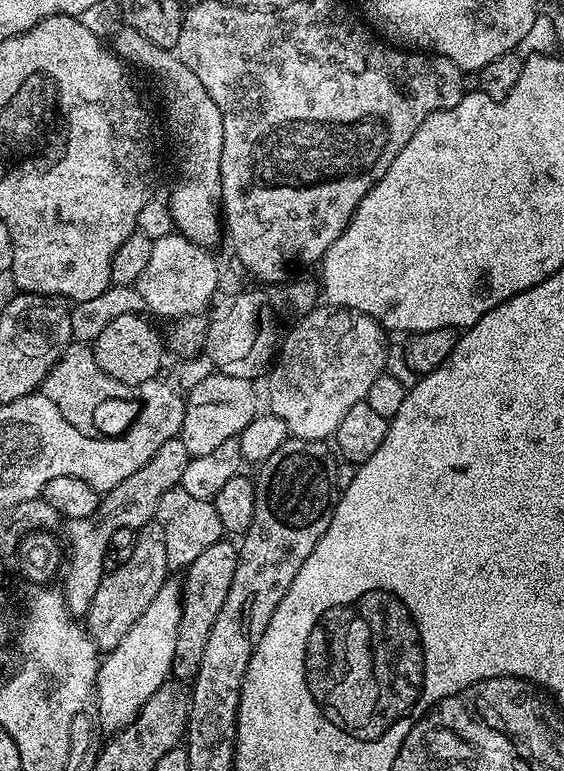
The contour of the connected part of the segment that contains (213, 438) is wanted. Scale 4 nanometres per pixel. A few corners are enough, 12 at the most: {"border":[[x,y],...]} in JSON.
{"border":[[220,371],[187,389],[189,457],[237,439],[258,415],[253,381]]}

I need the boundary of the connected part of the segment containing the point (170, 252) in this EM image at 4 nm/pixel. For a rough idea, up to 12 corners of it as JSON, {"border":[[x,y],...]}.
{"border":[[175,230],[134,288],[153,317],[203,313],[220,268]]}

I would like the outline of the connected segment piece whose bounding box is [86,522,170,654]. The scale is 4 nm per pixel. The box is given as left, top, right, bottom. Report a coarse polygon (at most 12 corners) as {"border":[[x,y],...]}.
{"border":[[158,523],[105,572],[86,613],[101,653],[126,638],[170,578]]}

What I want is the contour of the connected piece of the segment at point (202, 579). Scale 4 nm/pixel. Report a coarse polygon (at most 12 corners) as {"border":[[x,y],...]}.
{"border":[[225,538],[182,580],[177,657],[198,658],[238,555]]}

